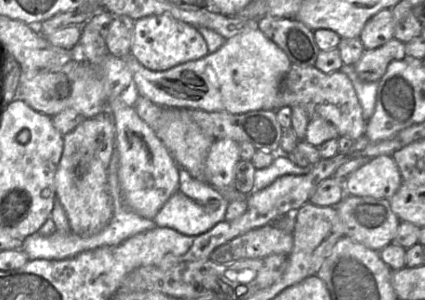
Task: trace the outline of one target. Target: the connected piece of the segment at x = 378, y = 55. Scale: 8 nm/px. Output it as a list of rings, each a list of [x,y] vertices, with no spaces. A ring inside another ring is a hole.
[[[392,38],[376,49],[364,50],[359,61],[353,65],[358,77],[364,82],[379,82],[391,62],[407,58],[404,45]]]

